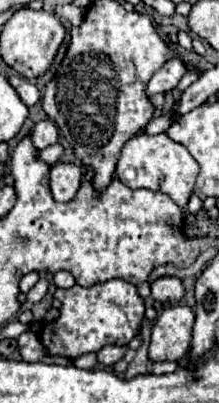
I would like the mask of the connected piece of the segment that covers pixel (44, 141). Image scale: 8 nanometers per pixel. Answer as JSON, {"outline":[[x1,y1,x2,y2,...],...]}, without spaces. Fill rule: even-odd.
{"outline":[[39,121,39,123,33,125,29,137,31,137,35,149,45,149,45,147,57,143,59,131,57,131,57,127,51,121]]}

